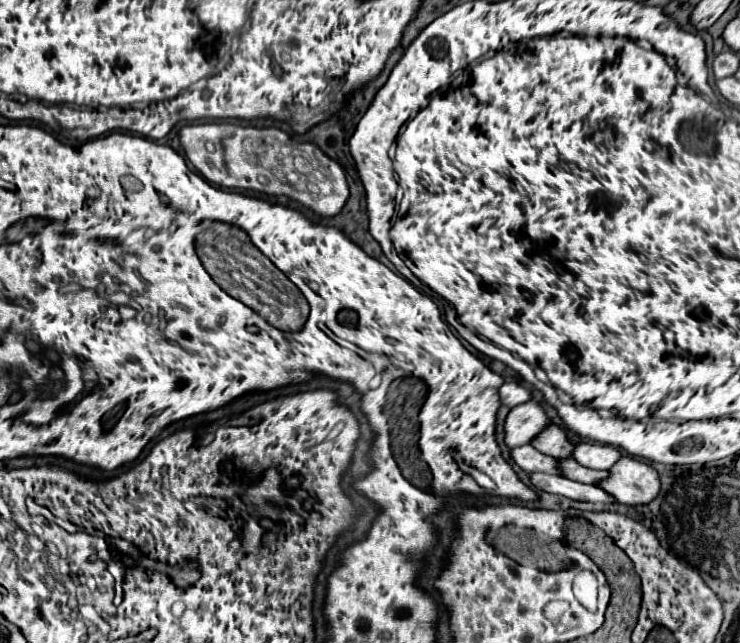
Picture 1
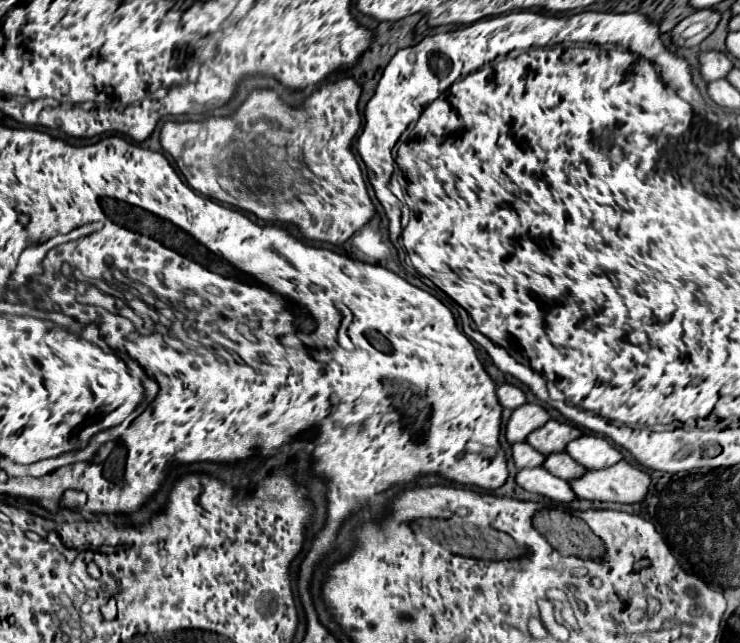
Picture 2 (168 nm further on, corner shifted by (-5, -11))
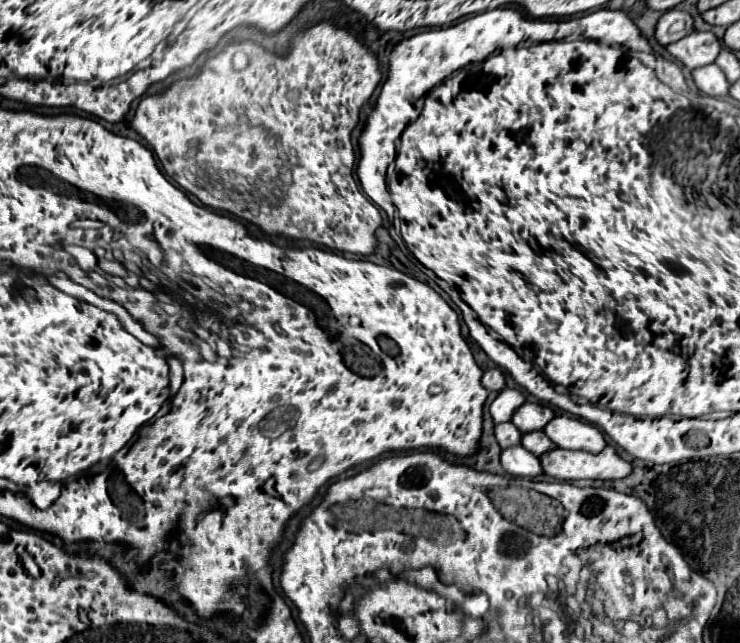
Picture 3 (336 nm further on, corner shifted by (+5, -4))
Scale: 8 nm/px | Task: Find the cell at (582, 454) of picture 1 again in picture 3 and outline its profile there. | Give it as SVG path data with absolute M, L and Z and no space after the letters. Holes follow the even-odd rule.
M557 415L553 421L549 421L545 435L561 449L585 449L589 453L601 453L601 449L607 447L605 437L597 427L569 415Z

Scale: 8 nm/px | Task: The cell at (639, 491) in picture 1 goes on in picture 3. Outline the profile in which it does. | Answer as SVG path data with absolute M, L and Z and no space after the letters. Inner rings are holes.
M605 447L601 453L585 453L585 451L567 451L567 449L555 449L549 451L547 455L541 457L543 463L543 473L557 479L557 481L579 481L579 479L599 479L599 481L617 481L625 479L633 467L621 459L613 447Z

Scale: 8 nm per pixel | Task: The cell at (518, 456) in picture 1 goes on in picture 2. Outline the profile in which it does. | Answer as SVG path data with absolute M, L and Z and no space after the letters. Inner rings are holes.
M527 442L513 444L511 448L513 448L513 460L517 468L535 468L535 466L541 466L545 460L545 456L535 448L531 448L531 444Z

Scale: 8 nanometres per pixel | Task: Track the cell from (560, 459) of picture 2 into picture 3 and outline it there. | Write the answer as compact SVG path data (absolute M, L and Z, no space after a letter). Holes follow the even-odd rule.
M543 431L523 435L521 445L523 445L527 451L531 451L535 457L541 457L541 455L545 455L545 453L549 453L549 451L557 449L557 447L553 445L553 441L549 441L549 437L545 437L545 433L543 433Z

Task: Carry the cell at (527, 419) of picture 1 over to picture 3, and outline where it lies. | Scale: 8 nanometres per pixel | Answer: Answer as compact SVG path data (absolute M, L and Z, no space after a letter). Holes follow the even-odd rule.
M503 389L497 399L491 403L491 417L497 423L505 423L505 421L511 421L513 413L525 403L525 397L519 389Z

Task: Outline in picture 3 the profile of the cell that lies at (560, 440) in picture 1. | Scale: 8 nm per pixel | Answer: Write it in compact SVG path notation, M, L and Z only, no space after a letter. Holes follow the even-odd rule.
M525 403L521 409L513 415L511 423L521 431L521 433L533 433L533 431L543 431L545 425L555 417L553 409L547 405L539 403Z

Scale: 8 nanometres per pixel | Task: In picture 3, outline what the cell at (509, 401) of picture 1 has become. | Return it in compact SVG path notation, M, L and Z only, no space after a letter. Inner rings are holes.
M487 369L483 375L483 387L487 391L501 393L505 389L505 375L499 369Z

